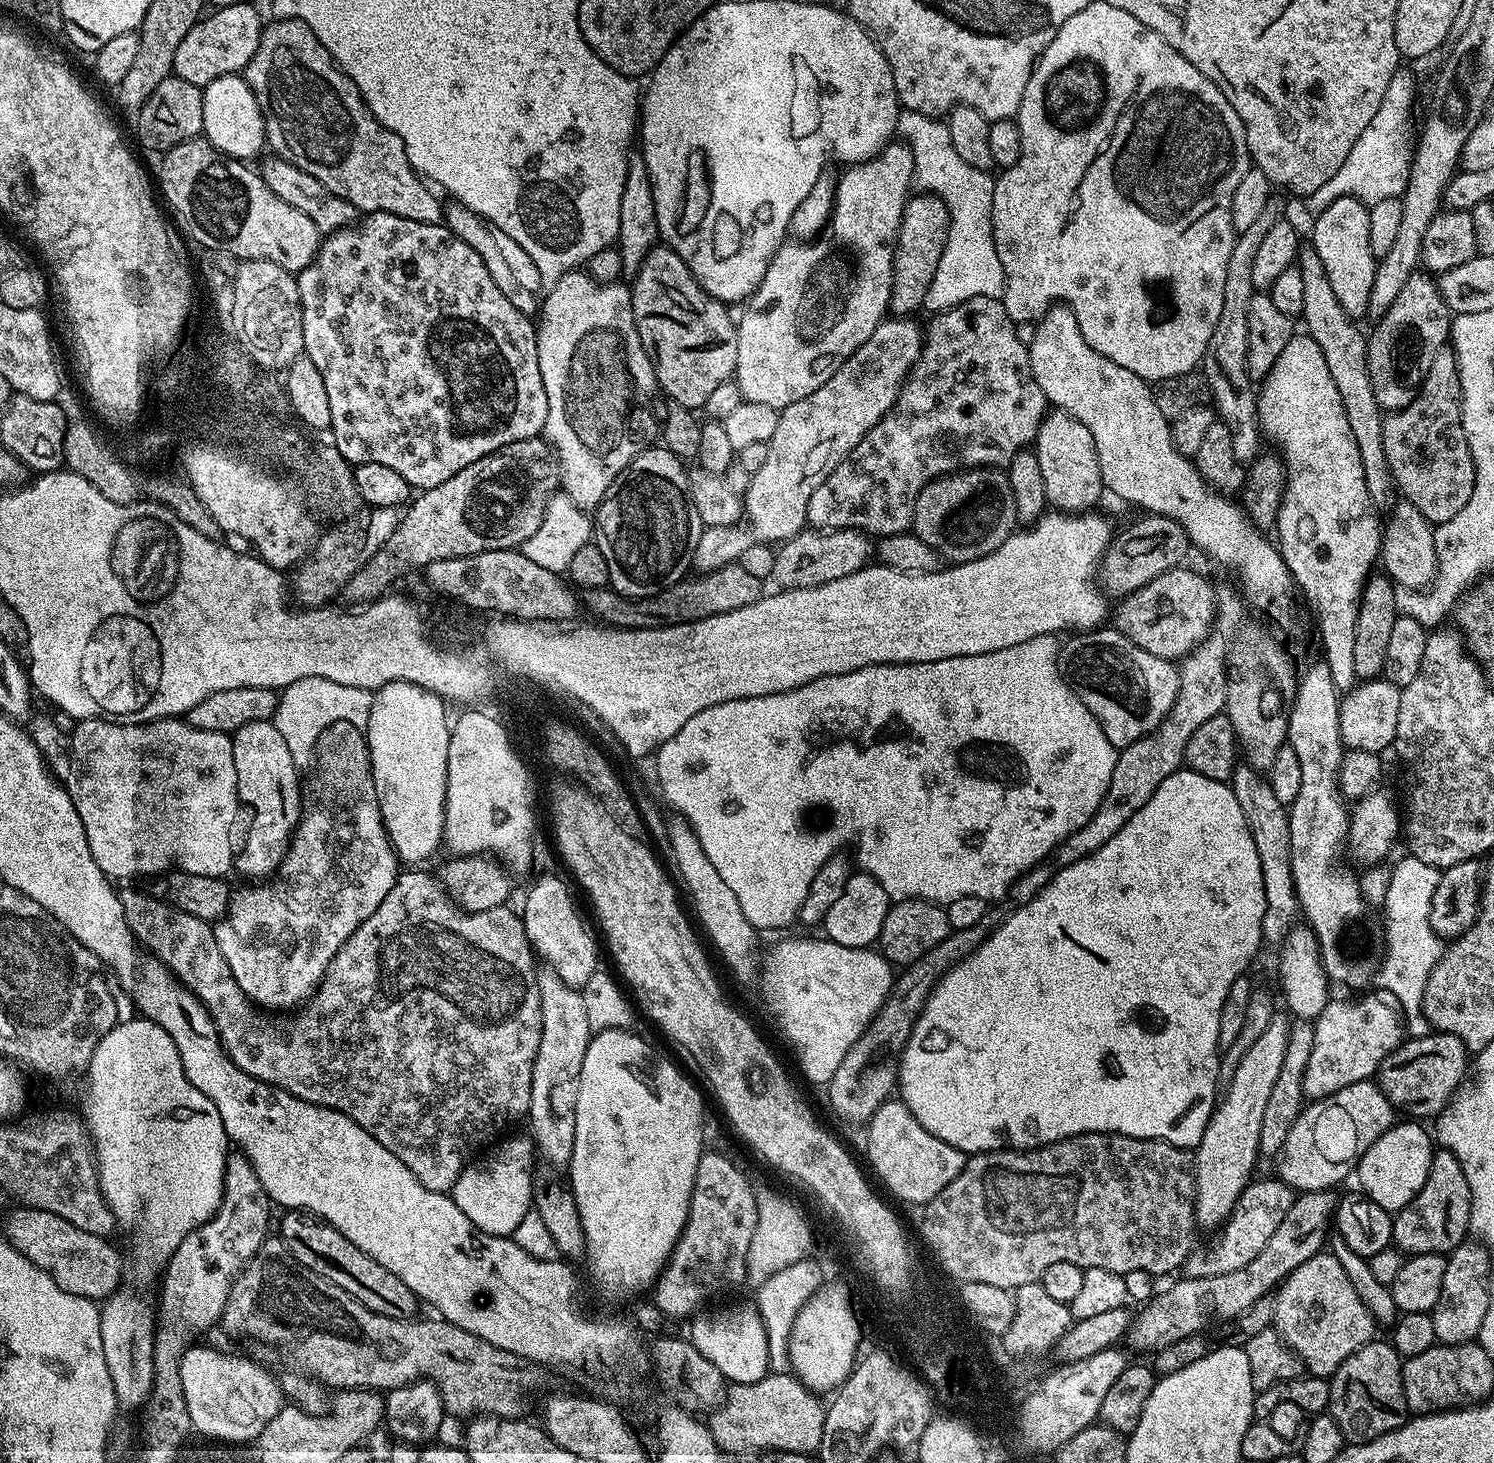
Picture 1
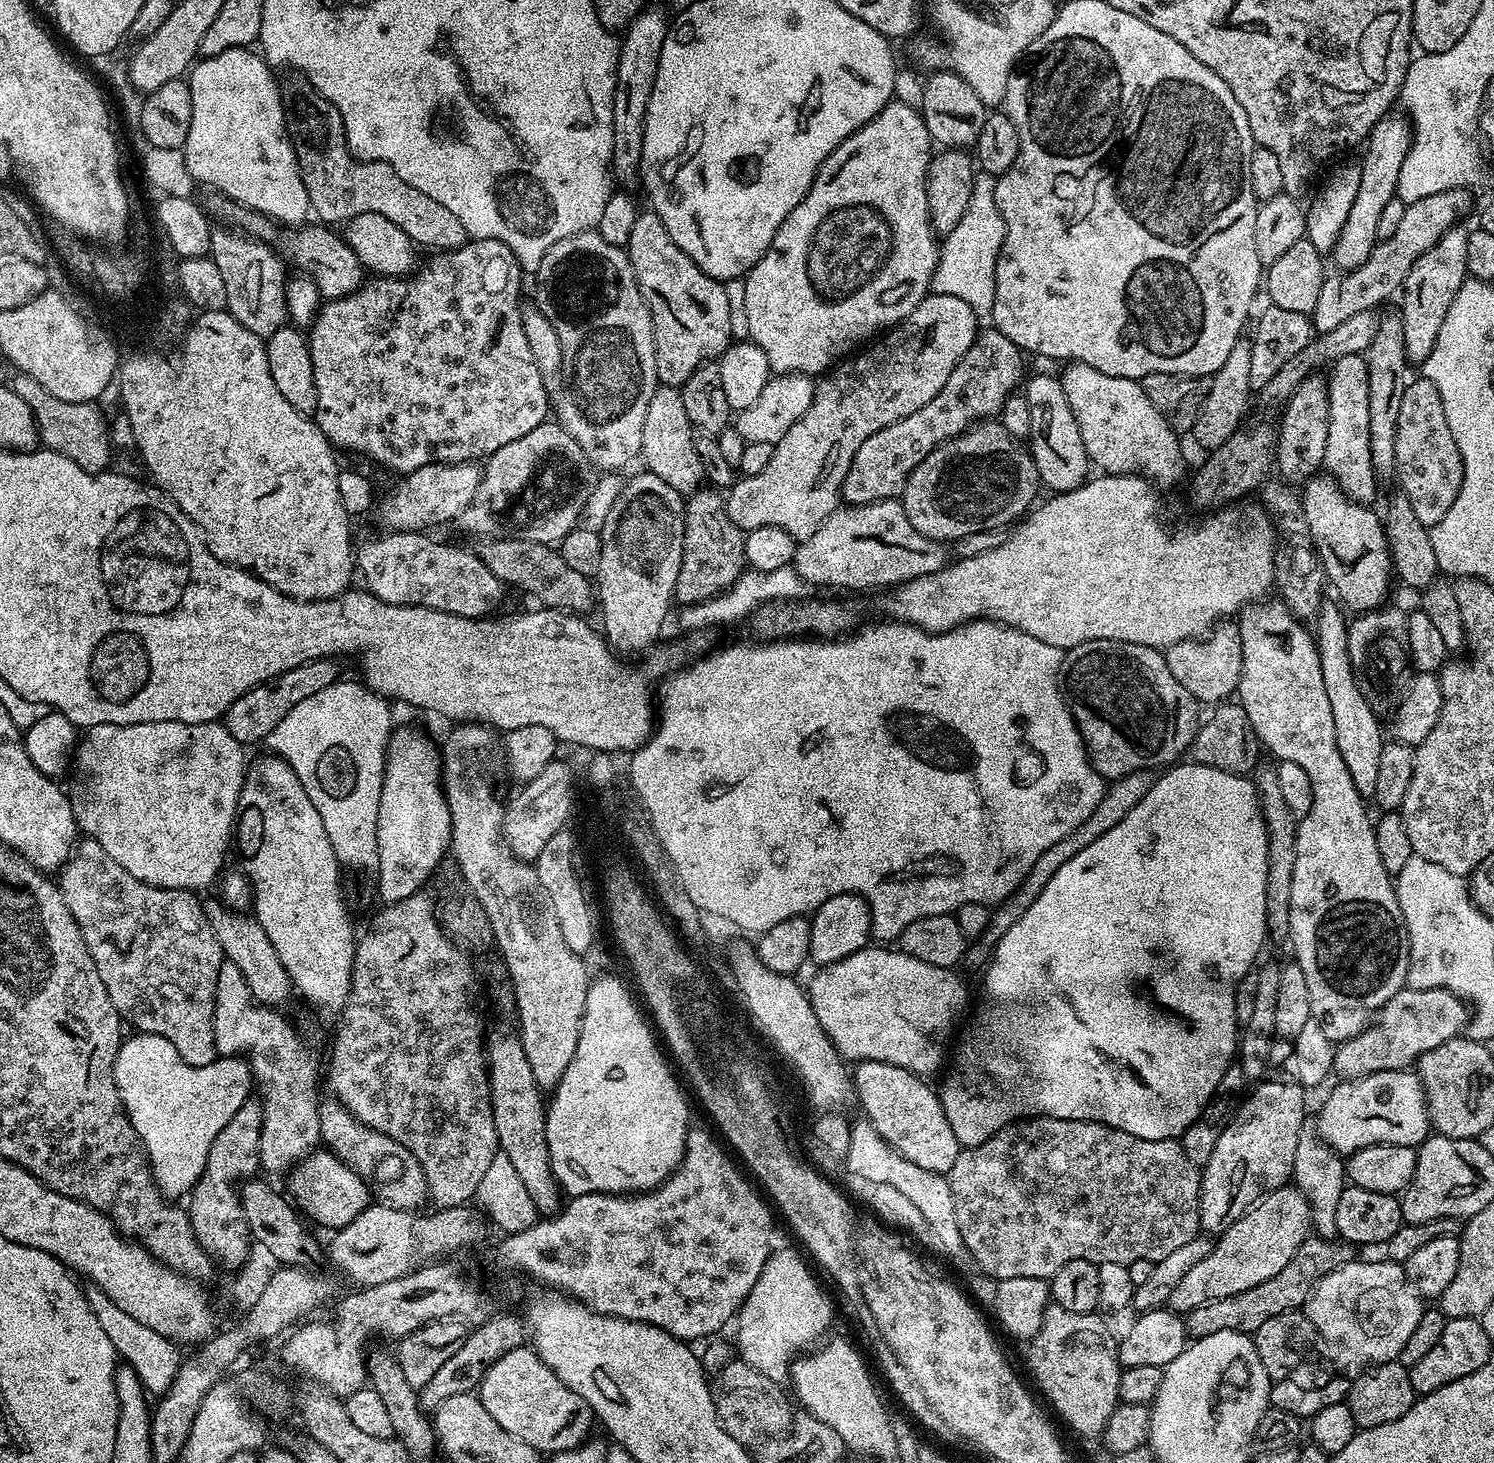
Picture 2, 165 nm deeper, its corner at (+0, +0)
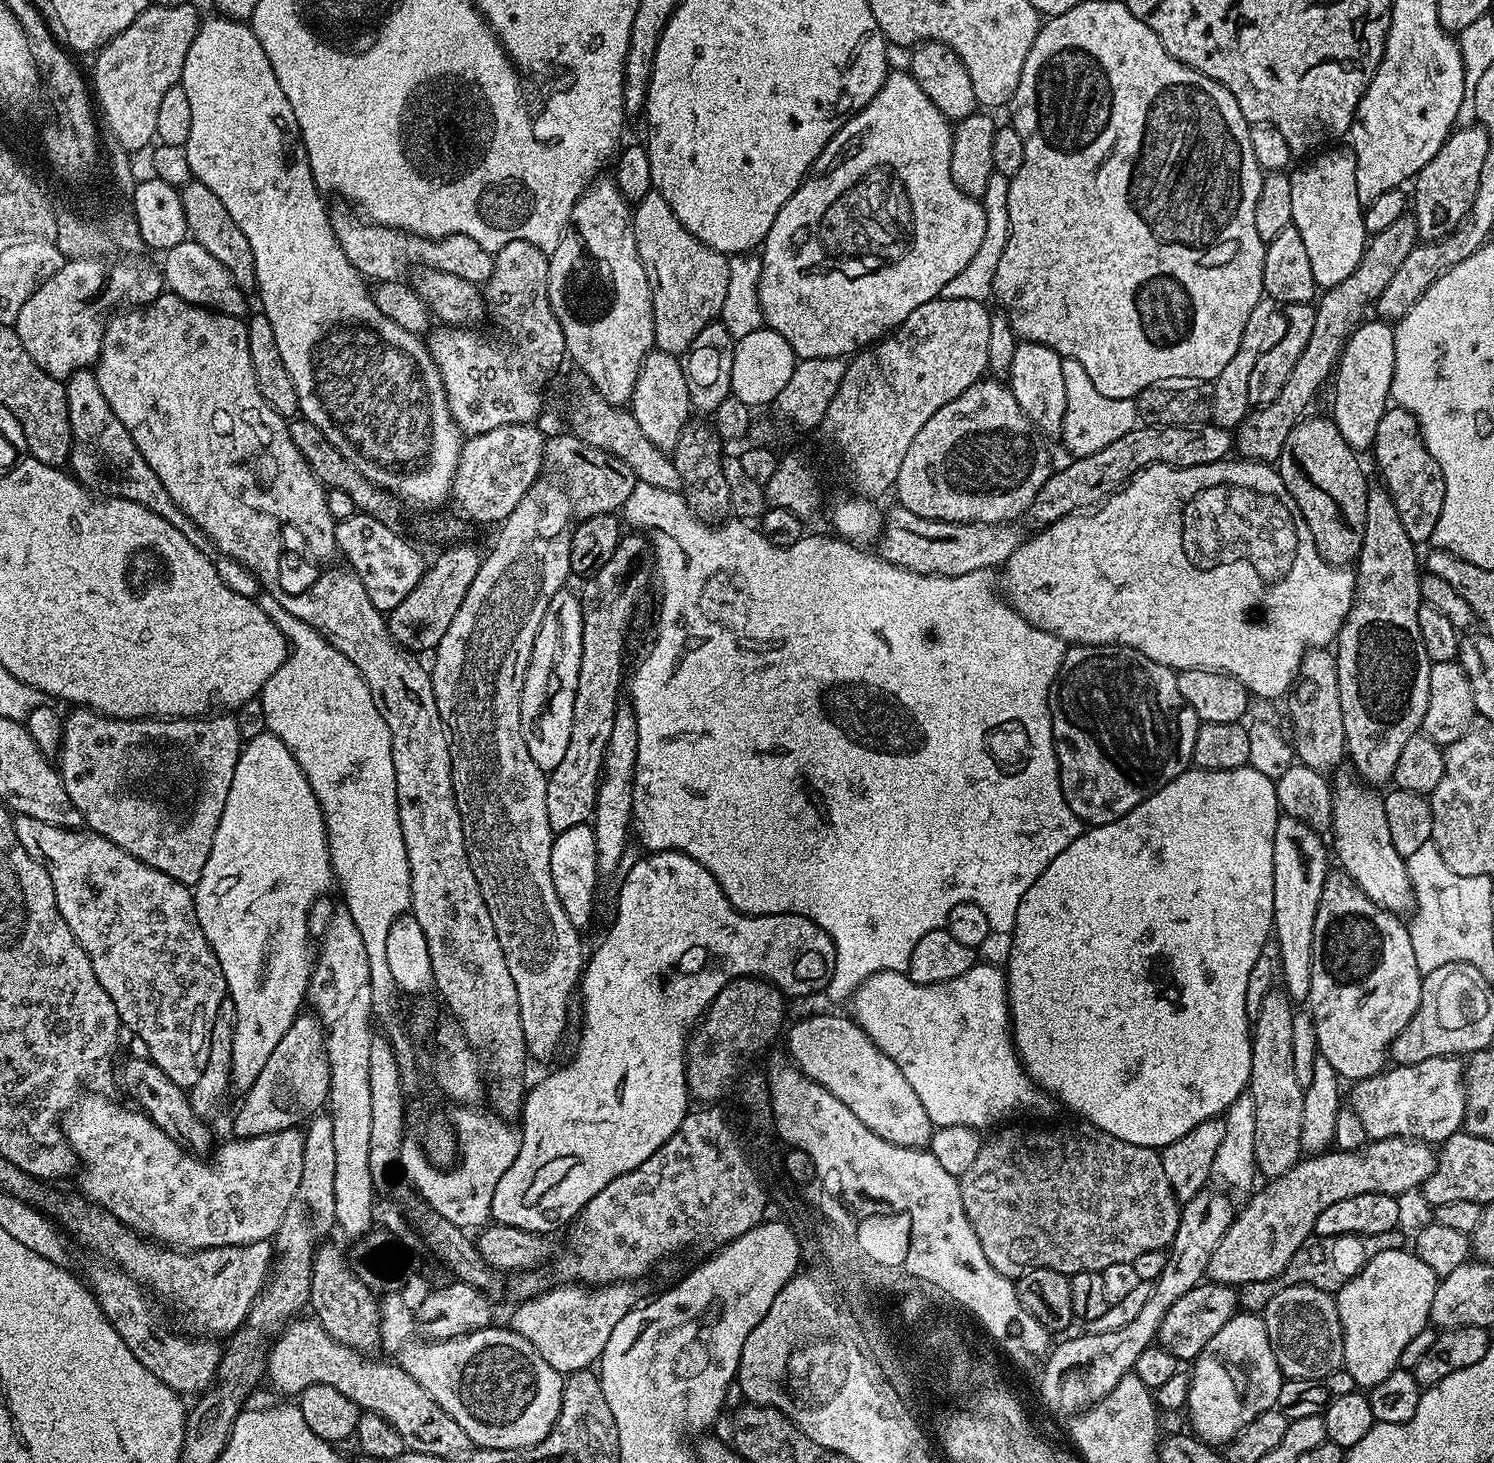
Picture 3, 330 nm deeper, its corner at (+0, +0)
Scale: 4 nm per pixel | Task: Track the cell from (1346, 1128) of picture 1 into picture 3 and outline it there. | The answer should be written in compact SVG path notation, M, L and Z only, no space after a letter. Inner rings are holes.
M1455 1056L1426 1058L1426 1062L1392 1066L1377 1076L1355 1081L1353 1088L1356 1089L1352 1092L1350 1107L1358 1114L1366 1134L1373 1141L1385 1140L1391 1136L1403 1136L1413 1140L1423 1140L1426 1144L1436 1146L1463 1129L1468 1105L1466 1068Z

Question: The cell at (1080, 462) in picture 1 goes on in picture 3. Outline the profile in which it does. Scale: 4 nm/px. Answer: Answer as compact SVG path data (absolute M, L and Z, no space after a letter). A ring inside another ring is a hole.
M1025 340L1017 343L1006 383L1012 389L1018 406L1022 406L1026 418L1030 418L1041 436L1056 438L1061 435L1063 415L1066 414L1066 391L1065 379L1062 378L1062 357L1057 352L1038 342Z

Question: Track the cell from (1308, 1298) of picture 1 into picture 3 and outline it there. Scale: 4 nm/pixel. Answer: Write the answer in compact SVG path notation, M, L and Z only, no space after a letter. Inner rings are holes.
M1395 1248L1368 1257L1364 1269L1335 1293L1338 1318L1344 1331L1343 1371L1348 1372L1350 1378L1354 1378L1357 1389L1370 1390L1378 1386L1378 1382L1390 1378L1390 1374L1400 1368L1402 1350L1406 1350L1410 1338L1414 1338L1414 1334L1418 1334L1423 1328L1429 1327L1437 1283L1434 1270L1430 1270L1426 1262L1419 1260L1415 1251Z

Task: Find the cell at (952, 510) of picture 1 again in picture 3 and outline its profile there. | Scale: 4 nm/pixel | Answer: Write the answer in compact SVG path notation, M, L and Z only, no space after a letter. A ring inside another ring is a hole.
M981 378L976 381L974 386L962 390L962 394L958 394L958 398L954 398L954 402L946 402L946 406L937 410L934 418L930 418L926 422L926 426L922 426L922 430L918 430L910 450L906 450L906 459L902 462L902 470L898 470L898 478L894 485L894 493L896 492L897 498L900 499L897 500L899 507L910 510L910 514L918 514L918 518L930 518L942 522L1002 524L1015 521L1017 519L1015 516L1023 517L1027 513L1030 502L1034 502L1034 494L1038 494L1038 490L1042 490L1042 482L1046 482L1054 471L1052 456L1044 444L1047 444L1045 437L1037 432L1036 427L1030 422L1030 418L1026 418L1022 406L1018 406L1012 389L1008 387L1007 383L996 378Z

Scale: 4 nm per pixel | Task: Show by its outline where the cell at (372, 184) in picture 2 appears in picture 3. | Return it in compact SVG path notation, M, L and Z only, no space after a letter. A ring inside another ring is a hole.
M333 211L331 218L332 229L342 246L342 254L350 258L350 266L354 266L361 276L372 282L400 280L409 275L408 264L416 264L415 266L437 268L446 274L456 274L458 278L466 278L466 282L483 286L494 270L493 253L474 242L474 238L466 238L466 234L454 234L434 241L402 232L399 228L387 228L363 219L355 220L348 212Z

